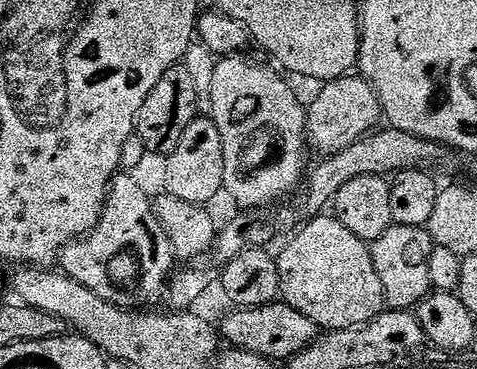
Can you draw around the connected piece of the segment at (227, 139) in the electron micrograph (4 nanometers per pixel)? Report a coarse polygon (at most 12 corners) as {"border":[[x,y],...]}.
{"border":[[224,56],[210,117],[224,190],[248,212],[309,169],[289,79]]}

